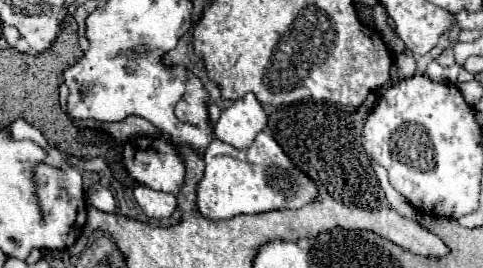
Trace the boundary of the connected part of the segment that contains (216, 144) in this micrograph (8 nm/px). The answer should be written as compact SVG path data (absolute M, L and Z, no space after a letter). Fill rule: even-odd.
M266 131L258 133L248 149L236 149L214 139L204 153L204 179L198 183L198 211L212 219L230 219L242 213L272 209L298 209L318 197L314 183L286 157L282 147Z

